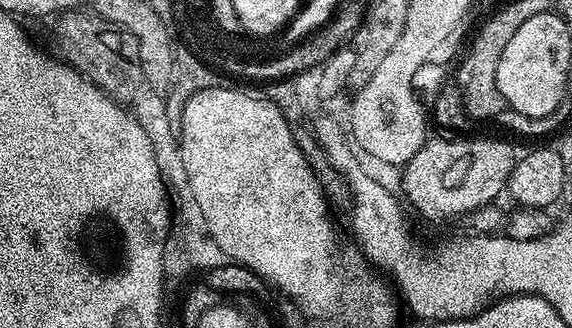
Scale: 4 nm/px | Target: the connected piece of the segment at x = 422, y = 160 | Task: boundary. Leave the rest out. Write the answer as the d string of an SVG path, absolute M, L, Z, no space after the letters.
M462 135L466 137L434 137L431 136L429 139L425 141L425 143L420 147L420 151L416 151L416 155L412 155L412 159L404 168L401 170L402 173L402 193L401 196L405 198L408 202L410 200L409 208L419 213L422 217L427 217L430 221L442 221L445 217L458 217L461 213L470 213L473 209L482 209L485 207L489 201L494 201L498 196L503 196L506 180L510 177L510 172L512 171L512 167L514 166L516 160L516 152L514 153L514 149L509 145L506 141L493 141L490 137L468 137L472 135Z

